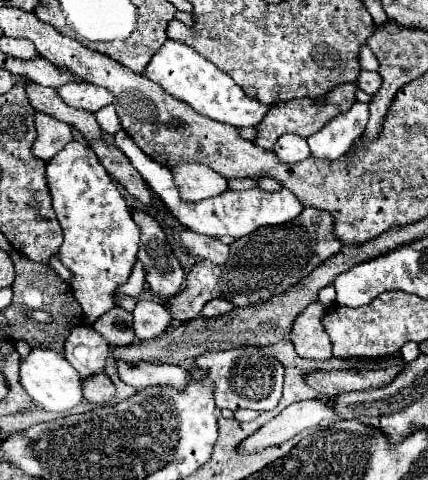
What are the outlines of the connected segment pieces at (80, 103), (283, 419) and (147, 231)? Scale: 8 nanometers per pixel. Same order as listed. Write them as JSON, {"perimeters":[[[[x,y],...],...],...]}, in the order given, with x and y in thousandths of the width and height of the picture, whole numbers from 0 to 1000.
{"perimeters":[[[[203,171],[147,175],[133,183],[133,196],[147,204],[157,221],[203,229],[203,233],[227,233],[264,213],[264,196],[255,196],[255,188]]],[[[764,829],[689,838],[671,846],[647,871],[610,888],[572,921],[563,921],[563,938],[591,942],[591,938],[614,938],[619,929],[657,925],[717,892],[745,888],[755,875],[787,875],[787,863],[769,846]]],[[[311,438],[311,454],[329,475],[329,513],[320,538],[334,546],[348,604],[371,617],[376,629],[390,629],[423,604],[432,567],[418,542],[404,533],[371,463],[343,442],[325,438]]]]}

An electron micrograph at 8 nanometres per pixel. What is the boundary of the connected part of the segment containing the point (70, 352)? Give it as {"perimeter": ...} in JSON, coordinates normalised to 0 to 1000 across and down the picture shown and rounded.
{"perimeter":[[[175,679],[152,713],[152,746],[189,788],[236,779],[255,746],[255,717],[213,679]]]}

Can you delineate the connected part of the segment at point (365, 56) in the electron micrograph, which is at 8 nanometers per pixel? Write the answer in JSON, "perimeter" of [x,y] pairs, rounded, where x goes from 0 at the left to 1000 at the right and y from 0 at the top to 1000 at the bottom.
{"perimeter":[[[843,96],[843,104],[839,104],[839,138],[848,146],[881,146],[881,121],[871,117],[862,96]]]}

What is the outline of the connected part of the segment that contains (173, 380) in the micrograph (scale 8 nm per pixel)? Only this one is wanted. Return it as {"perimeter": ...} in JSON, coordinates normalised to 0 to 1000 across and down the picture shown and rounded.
{"perimeter":[[[287,750],[269,754],[278,788],[311,804],[315,813],[334,813],[343,804],[404,804],[423,808],[442,796],[437,775],[409,758],[357,758],[357,754],[320,754],[297,758]]]}

